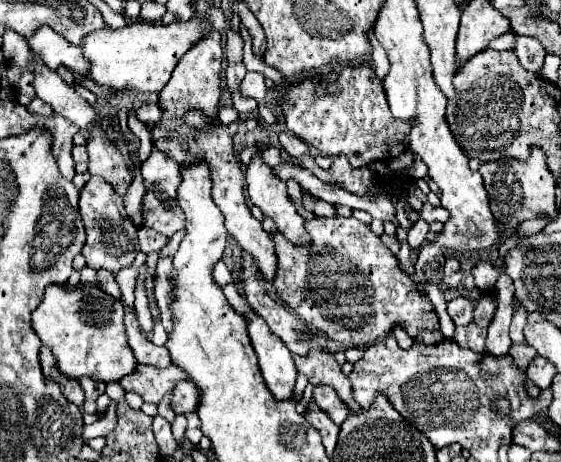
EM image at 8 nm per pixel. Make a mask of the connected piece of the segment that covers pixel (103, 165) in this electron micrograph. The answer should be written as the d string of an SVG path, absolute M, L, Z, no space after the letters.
M101 125L91 129L91 135L87 139L87 151L89 151L89 173L103 177L107 183L113 185L115 193L125 197L133 175L127 157L113 147L113 143L103 133Z

